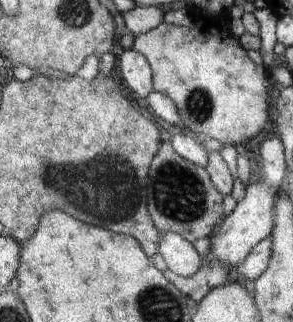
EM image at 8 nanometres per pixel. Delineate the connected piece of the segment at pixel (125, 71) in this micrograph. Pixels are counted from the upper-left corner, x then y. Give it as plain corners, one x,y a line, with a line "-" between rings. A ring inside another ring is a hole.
133,47
125,49
119,60
119,70
129,88
146,99
153,89
153,79
150,64
145,56

